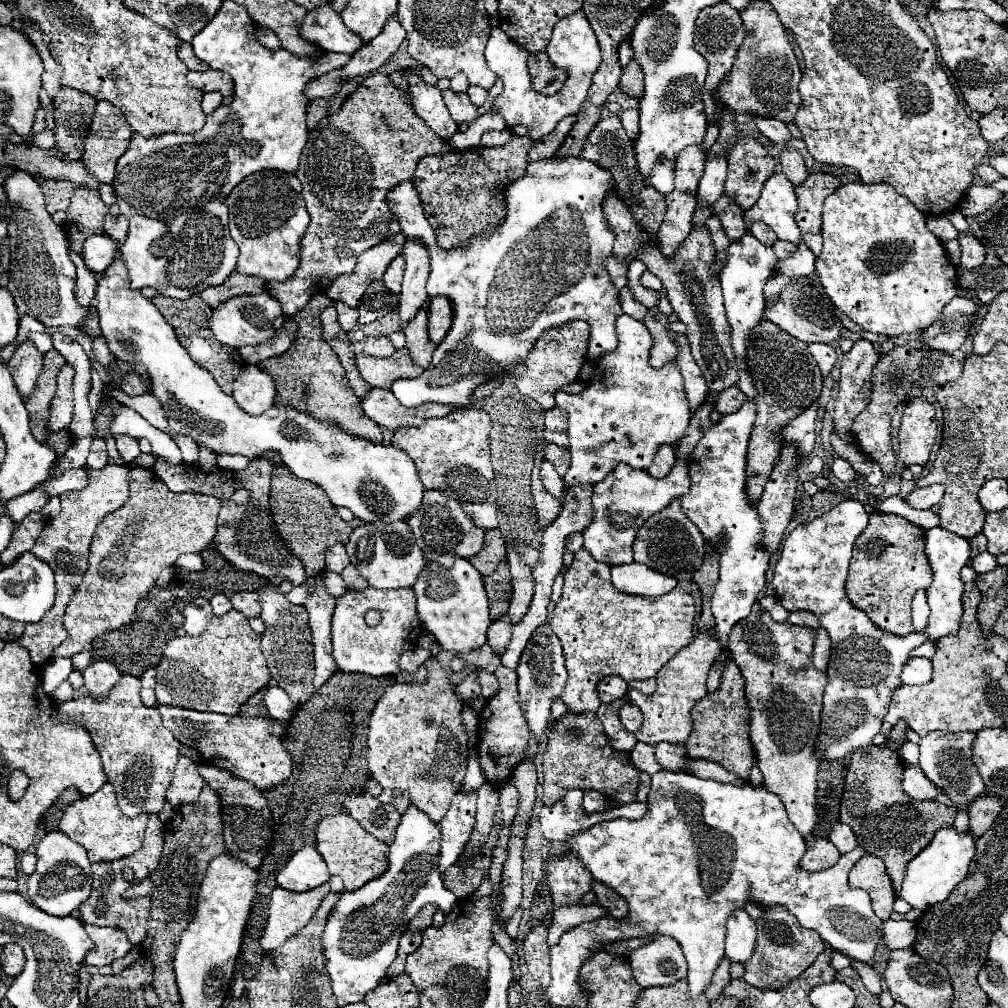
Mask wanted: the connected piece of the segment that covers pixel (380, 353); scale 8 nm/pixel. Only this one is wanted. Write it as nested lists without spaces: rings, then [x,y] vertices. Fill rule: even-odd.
[[[372,334],[364,340],[364,348],[370,356],[378,356],[378,358],[384,358],[384,356],[392,356],[396,352],[396,348],[392,346],[388,334]]]

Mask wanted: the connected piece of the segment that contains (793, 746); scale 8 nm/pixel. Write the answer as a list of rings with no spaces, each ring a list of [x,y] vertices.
[[[756,602],[752,606],[752,614],[746,620],[740,620],[730,632],[728,648],[736,666],[740,668],[746,680],[746,698],[752,710],[752,726],[750,740],[756,750],[758,768],[764,776],[764,788],[776,794],[788,812],[790,822],[798,828],[802,836],[812,834],[816,824],[816,772],[818,772],[818,728],[820,728],[820,712],[822,712],[822,692],[826,686],[826,674],[816,670],[812,664],[816,632],[804,626],[794,626],[790,622],[774,622],[766,610]]]

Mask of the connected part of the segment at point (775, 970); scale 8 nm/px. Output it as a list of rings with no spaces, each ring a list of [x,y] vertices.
[[[768,906],[762,910],[764,914],[756,920],[756,948],[750,960],[744,964],[744,980],[756,988],[778,990],[790,980],[798,978],[808,966],[812,966],[818,954],[826,950],[826,946],[818,932],[802,928],[796,916],[792,916],[784,906]]]

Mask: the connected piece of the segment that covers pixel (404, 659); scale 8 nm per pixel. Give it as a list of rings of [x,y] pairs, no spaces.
[[[418,646],[414,650],[404,652],[400,656],[400,662],[398,664],[400,664],[400,670],[404,670],[404,672],[416,672],[424,664],[424,660],[428,660],[428,658],[430,658],[430,652]]]

